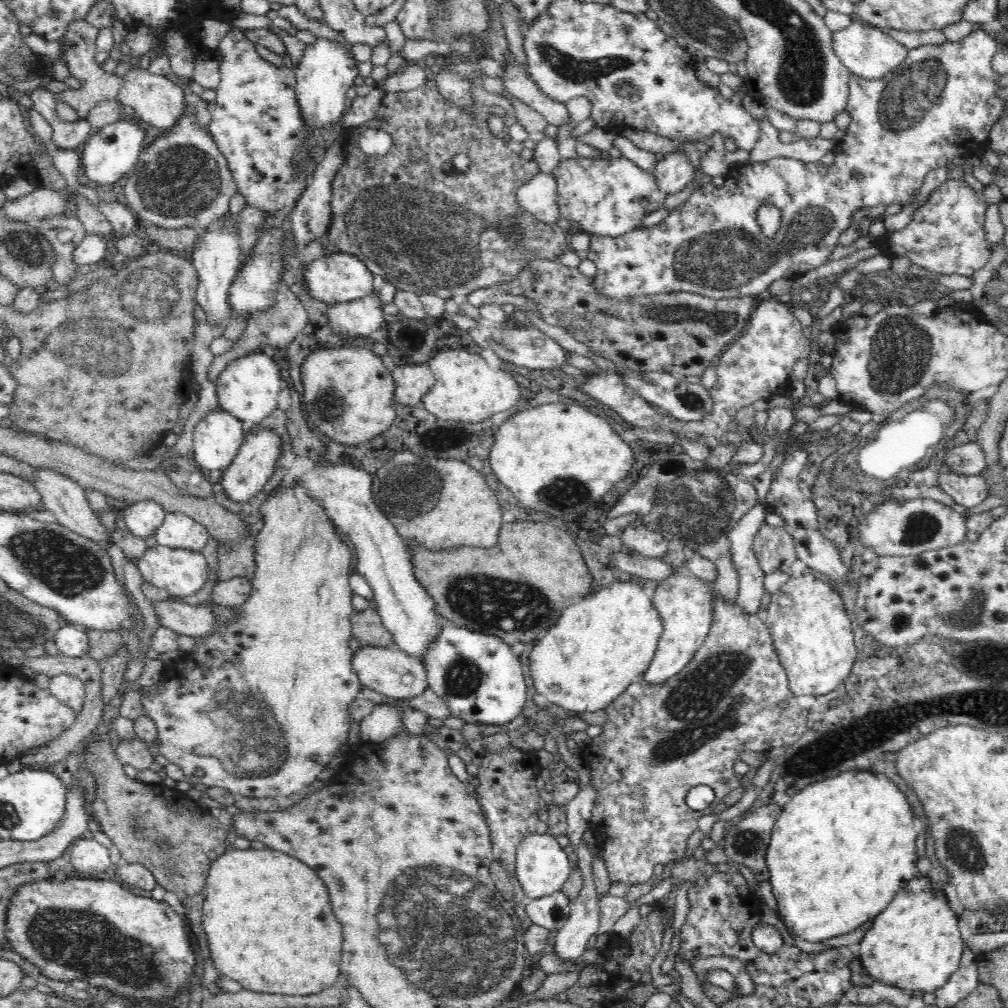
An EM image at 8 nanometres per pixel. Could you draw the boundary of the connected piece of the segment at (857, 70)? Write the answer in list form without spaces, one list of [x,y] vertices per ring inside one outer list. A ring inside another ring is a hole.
[[[852,22],[848,28],[833,34],[834,52],[842,64],[856,76],[866,80],[878,80],[886,74],[894,72],[908,56],[908,49],[890,36],[884,34],[880,28],[870,26],[868,22]]]

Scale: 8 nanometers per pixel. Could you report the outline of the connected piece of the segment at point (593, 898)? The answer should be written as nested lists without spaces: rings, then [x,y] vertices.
[[[594,875],[586,876],[584,888],[570,905],[570,914],[555,937],[554,953],[562,959],[578,958],[591,947],[599,930],[601,908]]]

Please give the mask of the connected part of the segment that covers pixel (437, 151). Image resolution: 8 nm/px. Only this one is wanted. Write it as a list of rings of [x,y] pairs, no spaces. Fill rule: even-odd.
[[[426,80],[426,84],[410,92],[386,93],[384,100],[382,100],[382,106],[376,112],[374,120],[368,120],[362,126],[356,126],[352,130],[346,129],[344,132],[346,138],[346,148],[342,150],[342,153],[344,153],[344,162],[342,162],[342,168],[336,172],[334,182],[332,182],[332,199],[330,200],[331,224],[328,232],[330,242],[336,242],[338,250],[342,250],[346,254],[354,254],[360,262],[364,263],[370,273],[373,275],[380,274],[380,276],[396,286],[398,290],[412,292],[418,296],[424,294],[440,295],[444,299],[452,299],[456,295],[468,296],[470,292],[474,292],[478,288],[490,289],[495,284],[501,282],[510,281],[517,283],[519,272],[526,265],[530,264],[532,260],[536,260],[536,258],[546,258],[552,262],[558,261],[558,258],[562,254],[570,250],[570,234],[558,227],[556,223],[547,224],[546,222],[541,222],[531,212],[524,210],[520,206],[520,203],[517,201],[517,190],[522,185],[525,185],[535,174],[538,174],[540,168],[533,160],[520,159],[519,154],[514,153],[508,147],[506,141],[498,135],[494,135],[488,129],[486,120],[492,111],[491,109],[485,109],[485,111],[473,117],[472,115],[468,115],[468,113],[462,112],[458,105],[448,102],[439,93],[438,87],[435,85],[435,80]],[[367,128],[384,130],[392,136],[392,148],[384,156],[368,156],[362,152],[362,149],[359,147],[359,136]],[[412,148],[419,148],[419,152],[426,155],[422,155],[419,159],[418,157],[412,159],[412,155],[410,155]],[[458,154],[466,154],[470,158],[471,164],[468,166],[468,170],[464,172],[459,171],[452,165],[454,156],[458,156]]]

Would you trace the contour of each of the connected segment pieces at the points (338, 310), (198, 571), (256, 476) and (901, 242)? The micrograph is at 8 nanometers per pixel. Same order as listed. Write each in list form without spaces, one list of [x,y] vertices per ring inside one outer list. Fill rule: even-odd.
[[[379,292],[346,304],[329,305],[327,310],[329,325],[333,332],[350,336],[370,336],[384,324],[382,301]]]
[[[159,544],[153,548],[146,547],[146,552],[142,554],[142,558],[138,558],[136,566],[144,581],[166,590],[172,597],[178,596],[180,598],[192,596],[192,594],[198,592],[208,582],[208,574],[210,574],[210,568],[208,568],[202,553],[192,550],[174,549],[168,546],[160,546]]]
[[[255,427],[247,428],[247,435],[238,450],[238,454],[234,456],[234,460],[230,466],[223,469],[221,476],[222,488],[230,500],[234,502],[246,503],[250,498],[254,498],[266,484],[272,474],[274,474],[274,466],[280,454],[282,454],[281,440],[286,435],[276,430],[257,430]]]
[[[946,179],[934,192],[930,193],[929,199],[913,212],[913,219],[904,230],[885,234],[877,239],[876,249],[888,254],[888,256],[902,256],[910,259],[912,264],[936,272],[937,274],[964,274],[972,275],[984,268],[991,258],[992,246],[986,241],[985,210],[987,203],[982,191],[976,191],[964,180]]]

